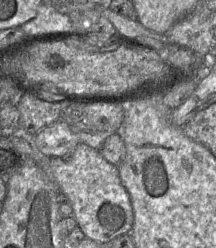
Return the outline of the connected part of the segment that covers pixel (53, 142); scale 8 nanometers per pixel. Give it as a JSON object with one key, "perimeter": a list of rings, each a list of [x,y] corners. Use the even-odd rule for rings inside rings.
{"perimeter":[[[61,120],[41,129],[33,137],[33,142],[39,152],[48,157],[69,157],[80,143],[70,125]]]}

